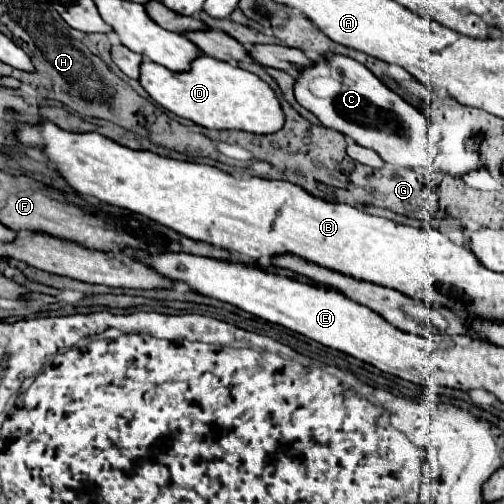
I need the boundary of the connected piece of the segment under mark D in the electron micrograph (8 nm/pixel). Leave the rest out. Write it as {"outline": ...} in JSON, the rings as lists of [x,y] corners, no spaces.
{"outline":[[[199,56],[191,62],[191,68],[185,72],[169,72],[169,68],[155,64],[151,60],[143,60],[141,62],[141,76],[139,76],[139,84],[147,90],[147,94],[161,104],[163,108],[167,108],[169,112],[193,120],[199,126],[205,128],[217,128],[217,130],[247,130],[247,132],[255,132],[255,134],[273,134],[283,126],[283,112],[281,112],[281,104],[275,96],[275,92],[269,88],[269,84],[265,84],[259,76],[233,66],[229,62],[219,62],[211,56]]]}

